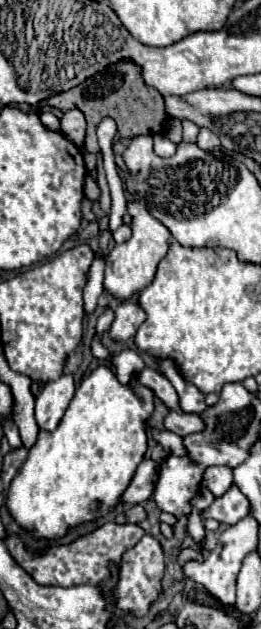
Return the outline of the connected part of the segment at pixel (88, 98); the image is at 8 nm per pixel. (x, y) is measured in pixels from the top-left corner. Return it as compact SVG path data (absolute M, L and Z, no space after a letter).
M119 60L111 66L107 66L103 72L97 72L95 76L87 78L83 84L55 94L49 100L41 102L39 106L57 106L63 112L71 108L79 108L85 114L87 120L87 134L85 134L85 152L97 154L99 152L99 142L97 142L97 124L103 116L111 116L117 122L121 138L135 138L135 136L159 136L165 134L167 130L167 112L165 112L165 102L163 96L145 84L141 68L133 60Z

